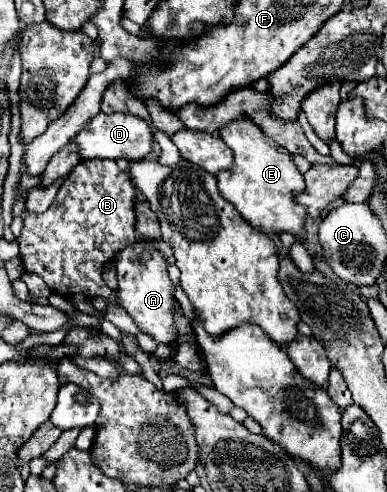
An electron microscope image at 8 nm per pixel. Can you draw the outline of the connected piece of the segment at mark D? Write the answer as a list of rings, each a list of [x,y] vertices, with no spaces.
[[[98,114],[96,118],[92,118],[92,122],[88,122],[88,126],[84,126],[84,130],[74,138],[74,142],[80,146],[80,154],[82,158],[126,158],[130,162],[142,160],[154,144],[152,138],[152,130],[146,124],[146,120],[136,118],[132,114]]]

